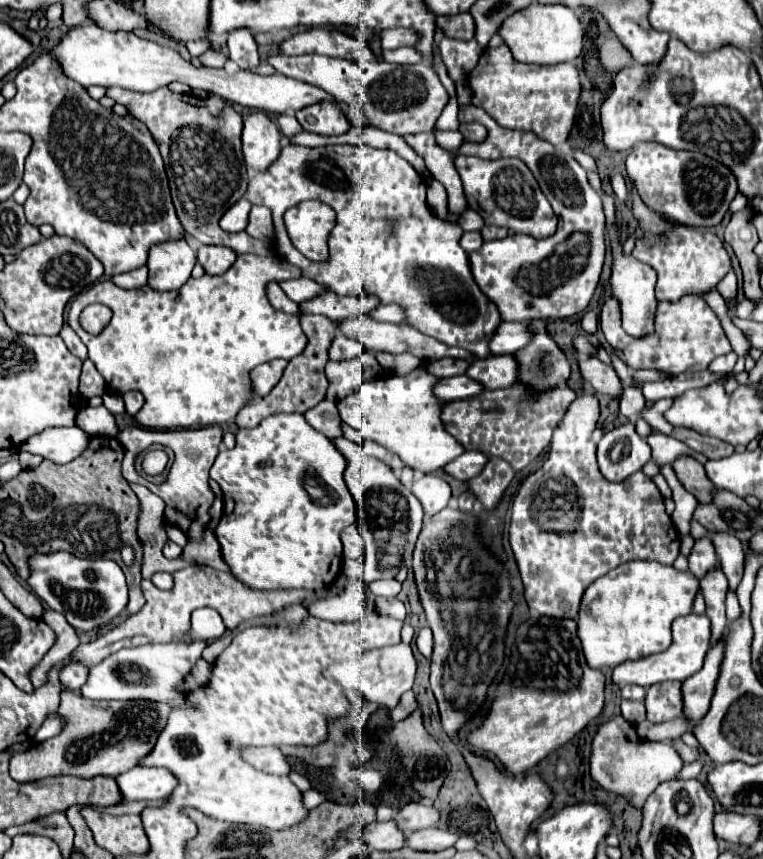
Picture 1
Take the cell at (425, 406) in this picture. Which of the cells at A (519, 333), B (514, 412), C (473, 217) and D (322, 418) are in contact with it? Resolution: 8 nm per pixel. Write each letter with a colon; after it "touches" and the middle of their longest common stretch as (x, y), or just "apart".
A: apart
B: touches (448, 431)
C: apart
D: touches (338, 413)

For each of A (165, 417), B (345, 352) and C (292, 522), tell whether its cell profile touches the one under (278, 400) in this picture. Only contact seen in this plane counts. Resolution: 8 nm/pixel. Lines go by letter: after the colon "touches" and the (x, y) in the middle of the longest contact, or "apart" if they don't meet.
A: touches (306, 339)
B: touches (330, 345)
C: touches (269, 416)

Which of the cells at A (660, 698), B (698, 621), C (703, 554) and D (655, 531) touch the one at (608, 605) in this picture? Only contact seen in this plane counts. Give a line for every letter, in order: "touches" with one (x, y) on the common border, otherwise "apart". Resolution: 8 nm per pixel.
A: apart
B: touches (657, 652)
C: touches (693, 575)
D: touches (615, 568)

